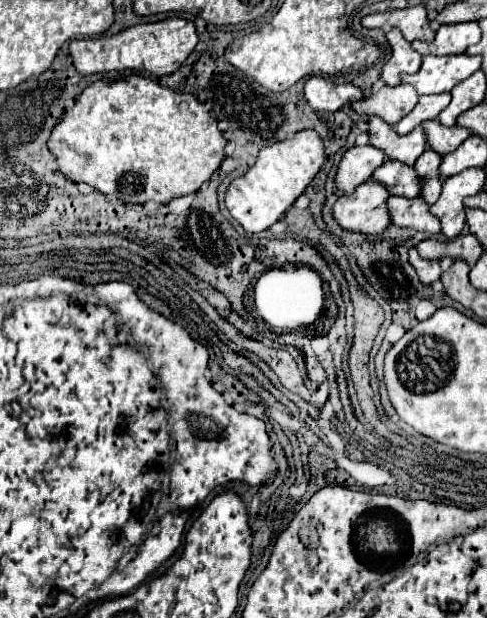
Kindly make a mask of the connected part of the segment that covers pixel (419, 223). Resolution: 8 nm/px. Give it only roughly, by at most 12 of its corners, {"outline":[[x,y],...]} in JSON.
{"outline":[[389,197],[387,213],[395,227],[439,233],[419,197]]}

